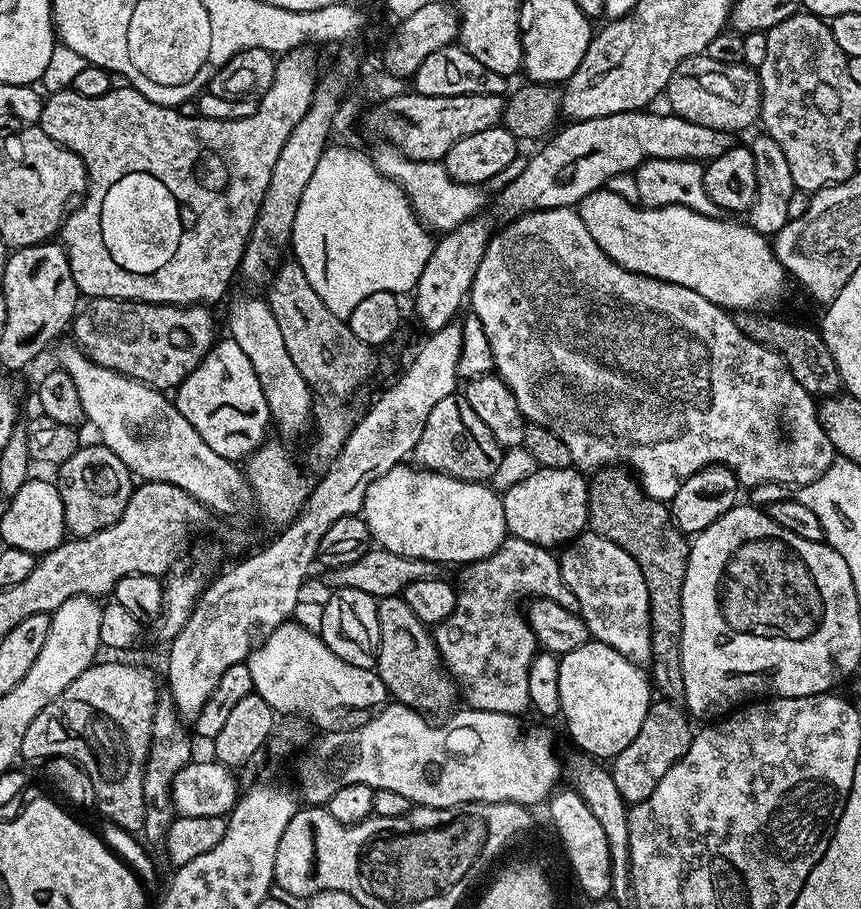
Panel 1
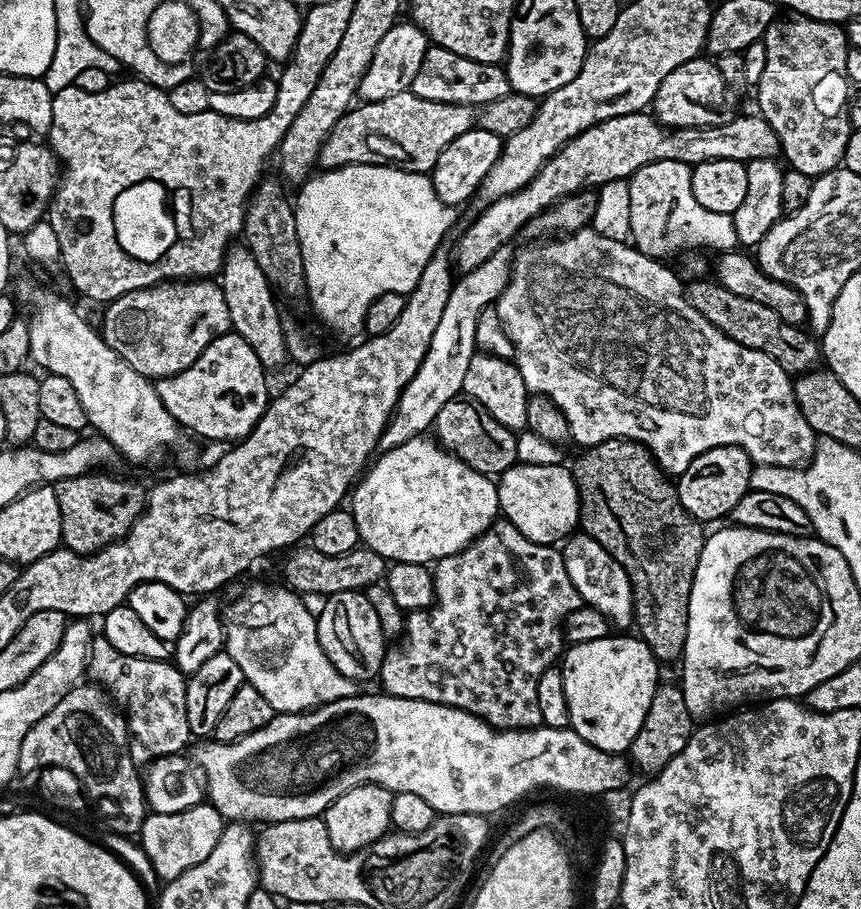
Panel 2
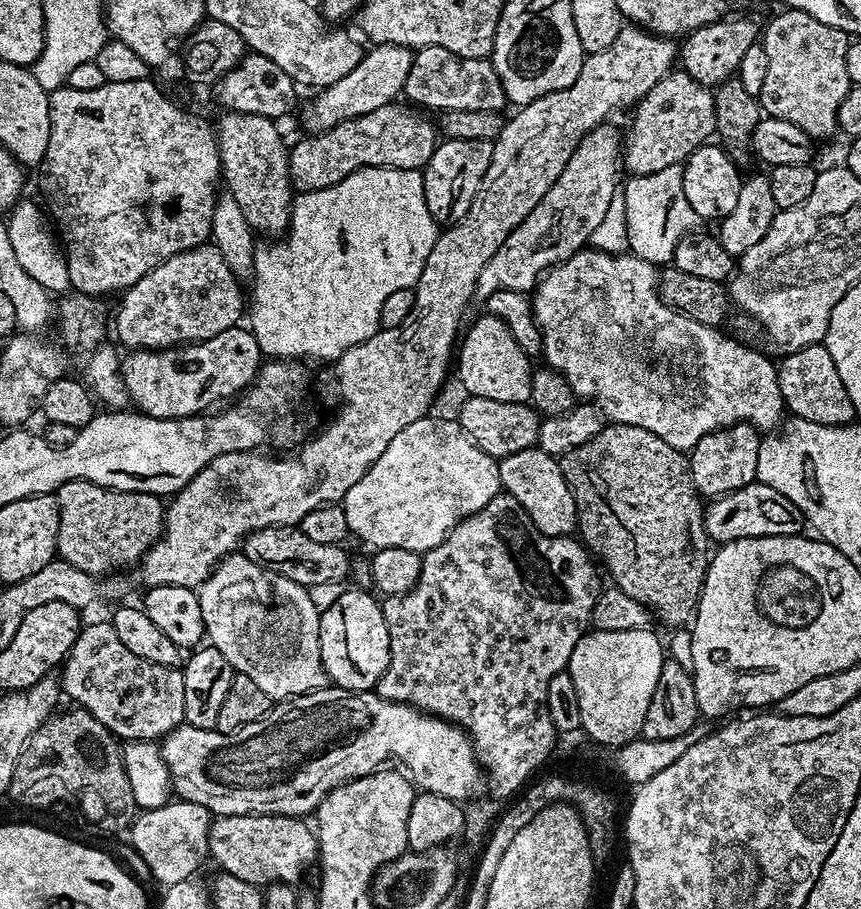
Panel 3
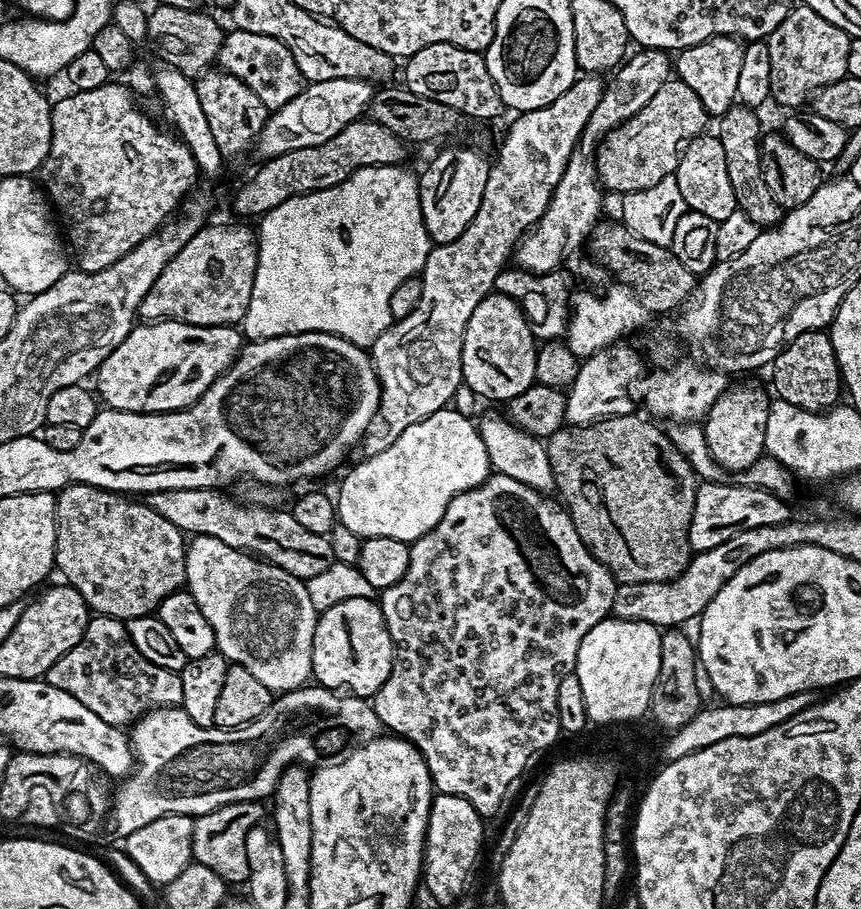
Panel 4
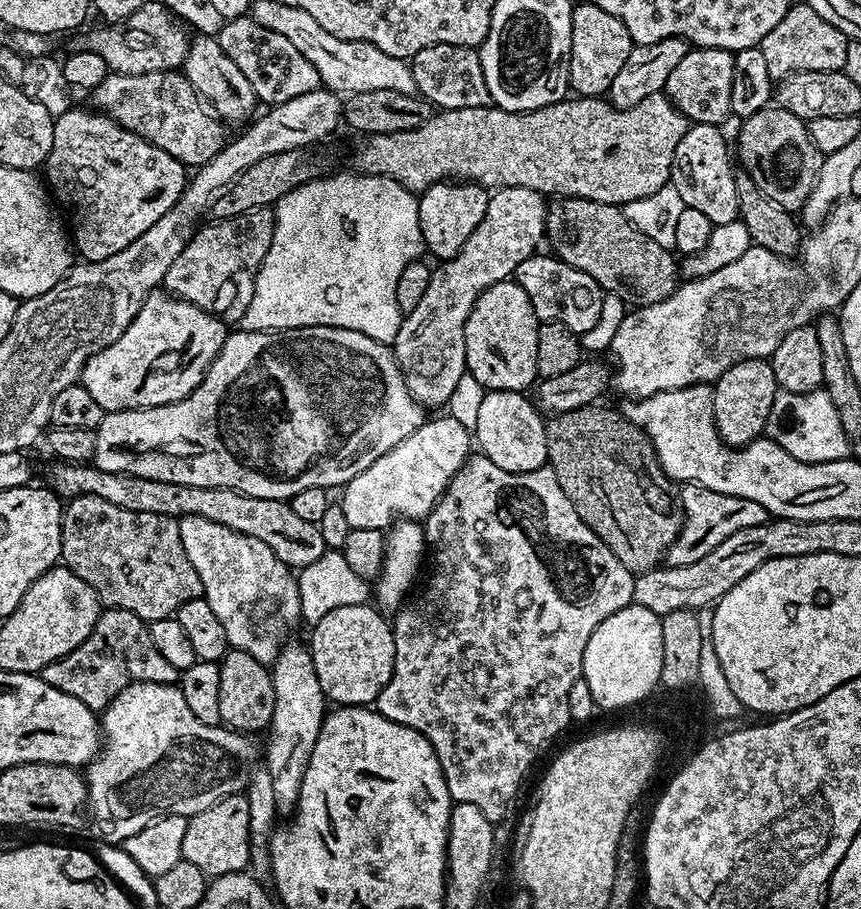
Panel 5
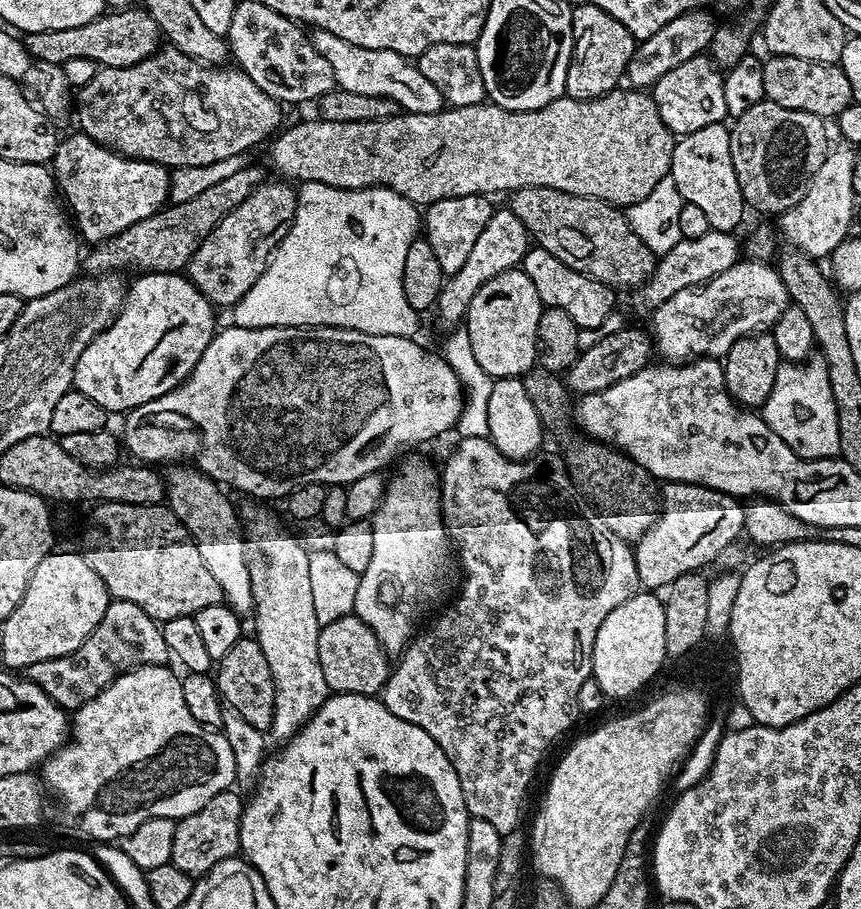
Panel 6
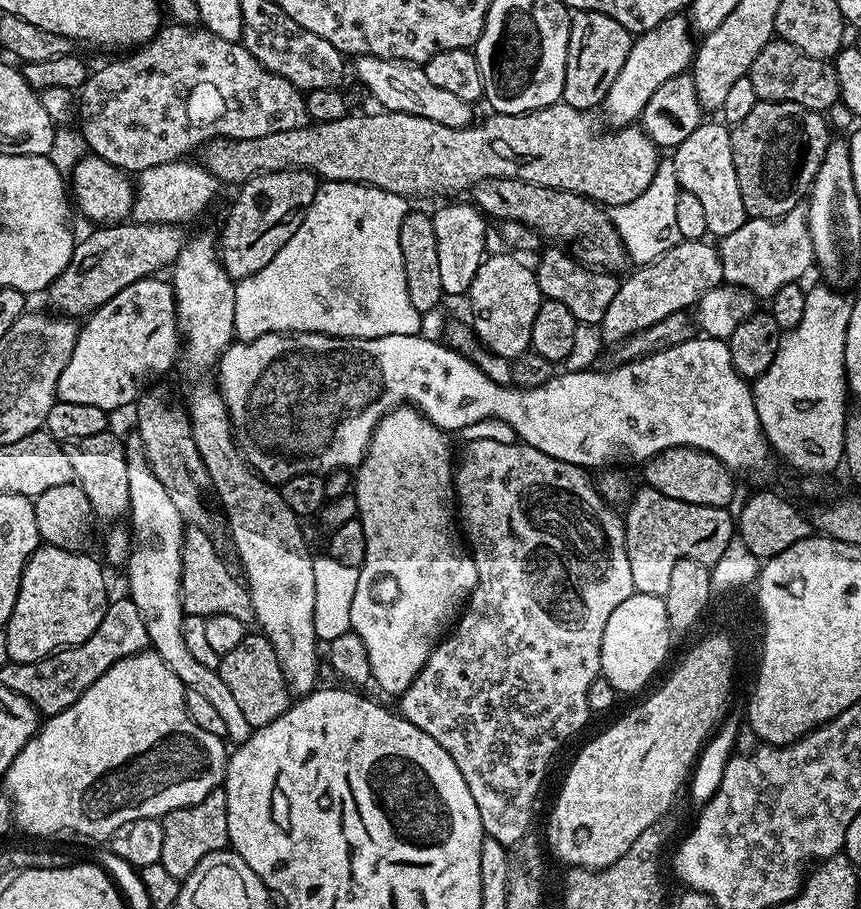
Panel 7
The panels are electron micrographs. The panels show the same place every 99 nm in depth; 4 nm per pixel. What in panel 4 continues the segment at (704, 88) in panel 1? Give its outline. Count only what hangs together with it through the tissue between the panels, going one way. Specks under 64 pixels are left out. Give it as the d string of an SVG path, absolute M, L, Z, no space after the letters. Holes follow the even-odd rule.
M670 78L624 124L619 124L613 132L609 132L596 149L596 174L609 193L627 194L646 190L662 182L662 178L675 173L684 147L696 136L705 135L704 128L710 123L707 110L698 99L698 94L686 86L679 78Z

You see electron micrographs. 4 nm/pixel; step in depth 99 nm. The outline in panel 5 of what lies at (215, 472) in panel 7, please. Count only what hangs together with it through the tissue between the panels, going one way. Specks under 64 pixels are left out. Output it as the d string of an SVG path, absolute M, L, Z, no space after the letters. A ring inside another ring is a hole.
M303 643L285 644L275 664L271 665L270 671L274 682L276 705L270 725L272 737L268 740L266 767L270 770L270 778L274 782L277 809L281 813L291 813L300 797L302 778L306 774L310 754L314 754L320 728L324 725L326 699L321 683L318 682L318 674L312 665L309 649Z

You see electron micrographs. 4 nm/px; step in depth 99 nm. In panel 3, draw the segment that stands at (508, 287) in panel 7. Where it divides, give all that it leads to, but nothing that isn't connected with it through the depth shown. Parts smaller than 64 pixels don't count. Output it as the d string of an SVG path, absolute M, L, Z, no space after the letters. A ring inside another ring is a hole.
M481 314L466 332L467 328L458 344L460 384L465 393L478 398L494 398L494 402L529 403L534 364L528 361L531 360L529 353L518 346L508 325L497 316Z

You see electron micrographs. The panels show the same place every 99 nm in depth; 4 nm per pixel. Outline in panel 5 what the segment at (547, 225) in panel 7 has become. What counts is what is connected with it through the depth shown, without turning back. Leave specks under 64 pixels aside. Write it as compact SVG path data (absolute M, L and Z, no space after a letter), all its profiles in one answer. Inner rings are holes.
M560 198L548 204L547 243L552 243L551 251L565 260L570 266L582 270L582 274L590 274L594 282L598 282L605 293L617 296L628 306L643 306L662 302L678 287L678 260L673 249L658 246L654 238L646 238L642 230L638 230L629 222L623 207L619 204L603 204L593 200Z

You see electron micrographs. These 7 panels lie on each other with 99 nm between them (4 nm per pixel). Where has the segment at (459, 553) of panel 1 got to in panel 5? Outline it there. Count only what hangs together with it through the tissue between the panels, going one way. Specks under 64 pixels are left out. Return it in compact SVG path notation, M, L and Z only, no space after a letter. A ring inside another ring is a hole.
M442 414L437 420L425 419L423 426L414 430L414 434L410 434L410 438L398 442L398 446L394 446L386 454L382 454L382 458L378 458L378 462L374 462L374 466L366 466L366 470L362 470L362 474L358 474L348 484L343 485L344 497L339 497L338 503L346 514L346 522L350 522L352 529L387 530L401 520L419 521L421 518L427 517L428 513L432 511L432 507L438 503L447 490L456 471L463 468L468 460L470 455L468 440L470 444L470 432L449 414Z

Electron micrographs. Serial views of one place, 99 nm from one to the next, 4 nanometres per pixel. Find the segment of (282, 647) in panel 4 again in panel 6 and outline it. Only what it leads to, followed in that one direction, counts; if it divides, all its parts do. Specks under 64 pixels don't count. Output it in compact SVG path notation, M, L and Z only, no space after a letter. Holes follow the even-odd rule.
M172 466L167 469L166 472L166 503L169 508L171 508L172 512L176 515L176 517L183 522L186 526L186 530L192 536L192 539L196 542L197 548L200 554L202 554L202 559L205 563L207 570L210 570L211 574L214 574L216 581L222 588L222 594L224 595L224 600L226 601L229 608L232 608L233 611L237 613L241 618L247 617L253 611L254 605L252 603L252 574L253 569L250 567L250 560L248 564L248 552L249 549L246 547L246 536L245 533L242 531L242 520L241 517L238 515L238 508L236 512L236 508L234 505L228 501L229 493L225 491L221 485L217 484L216 481L209 478L209 476L201 472L199 468L195 466Z

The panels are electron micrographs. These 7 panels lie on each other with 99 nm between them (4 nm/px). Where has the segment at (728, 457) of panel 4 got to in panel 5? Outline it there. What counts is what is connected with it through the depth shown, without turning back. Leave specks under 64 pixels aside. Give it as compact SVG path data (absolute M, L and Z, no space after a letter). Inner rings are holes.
M767 359L743 360L726 370L711 385L716 429L732 448L744 448L765 435L770 410L778 394L774 370Z

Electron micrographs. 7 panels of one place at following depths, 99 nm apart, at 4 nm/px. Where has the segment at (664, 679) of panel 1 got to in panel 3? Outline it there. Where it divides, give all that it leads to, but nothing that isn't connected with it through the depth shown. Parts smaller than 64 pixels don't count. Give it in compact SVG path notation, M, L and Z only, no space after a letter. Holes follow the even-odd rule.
M610 422L588 442L570 449L558 461L577 508L579 539L587 551L598 560L600 558L599 563L606 566L611 583L656 613L659 623L687 625L695 615L710 559L704 504L693 484L689 457L650 430L628 423Z

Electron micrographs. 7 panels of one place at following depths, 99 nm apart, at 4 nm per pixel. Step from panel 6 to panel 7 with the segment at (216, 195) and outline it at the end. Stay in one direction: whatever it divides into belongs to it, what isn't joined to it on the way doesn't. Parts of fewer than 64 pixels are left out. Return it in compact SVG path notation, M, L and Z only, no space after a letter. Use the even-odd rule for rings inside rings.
M121 222L96 226L88 237L81 239L72 251L70 262L58 278L46 289L46 297L52 303L51 311L64 318L84 318L96 311L118 290L126 290L139 280L155 277L163 270L171 269L178 254L185 246L185 229L179 224L138 224Z

